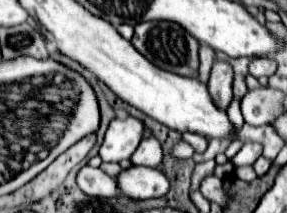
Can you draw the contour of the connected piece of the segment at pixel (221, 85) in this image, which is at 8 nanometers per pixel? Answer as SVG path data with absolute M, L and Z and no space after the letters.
M215 60L207 88L209 88L209 94L211 94L213 102L215 102L215 106L221 108L221 110L227 110L231 100L233 100L231 84L233 84L233 70L231 70L231 66L227 62Z

